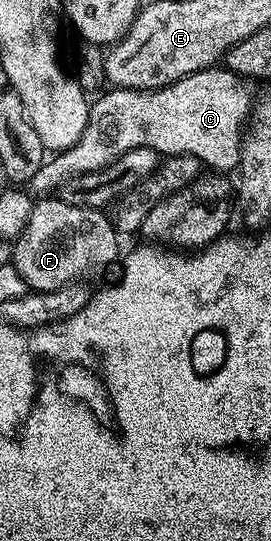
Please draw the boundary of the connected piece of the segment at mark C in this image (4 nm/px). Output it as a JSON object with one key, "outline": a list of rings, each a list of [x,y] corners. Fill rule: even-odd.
{"outline":[[[215,65],[153,91],[115,87],[108,89],[110,91],[90,103],[88,123],[76,145],[45,160],[30,182],[31,190],[33,188],[40,195],[55,192],[66,180],[100,171],[134,148],[150,148],[159,155],[194,155],[207,168],[220,173],[233,172],[238,166],[238,160],[242,158],[244,122],[252,109],[252,101],[248,99],[246,87],[242,83],[245,82],[233,71],[227,71],[225,66]]]}

